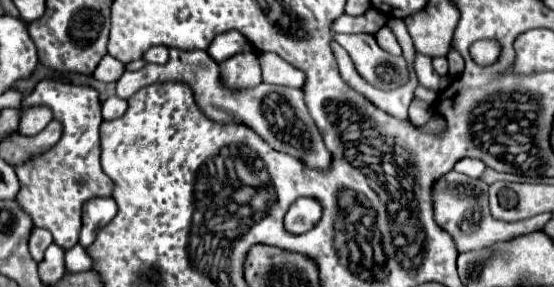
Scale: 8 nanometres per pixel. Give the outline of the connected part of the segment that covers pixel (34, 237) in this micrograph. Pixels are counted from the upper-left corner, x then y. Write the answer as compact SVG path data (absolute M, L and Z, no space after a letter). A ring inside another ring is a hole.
M37 226L33 228L31 238L29 238L29 252L31 252L35 262L43 260L43 254L45 254L45 250L51 242L53 242L53 238L51 238L49 230L43 230L43 228L37 228Z

